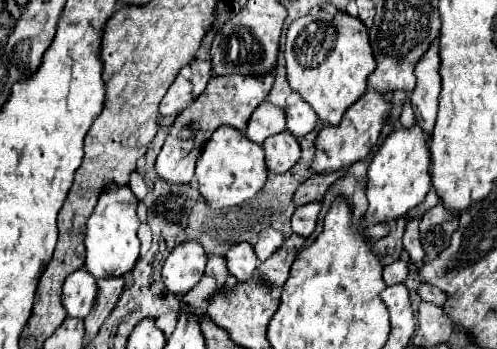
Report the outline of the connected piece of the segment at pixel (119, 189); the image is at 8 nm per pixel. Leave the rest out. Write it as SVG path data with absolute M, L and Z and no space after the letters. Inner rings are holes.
M107 182L105 188L101 190L95 212L87 220L87 236L85 236L85 248L87 248L85 268L95 278L121 276L133 270L139 258L139 248L141 248L139 236L137 236L137 230L141 226L141 220L137 216L137 204L139 200L135 198L129 186Z

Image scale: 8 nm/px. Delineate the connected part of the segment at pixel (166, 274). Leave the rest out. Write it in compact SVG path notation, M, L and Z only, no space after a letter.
M195 240L177 244L163 264L163 282L167 290L177 296L187 294L205 274L205 264L207 254L201 244L195 244Z

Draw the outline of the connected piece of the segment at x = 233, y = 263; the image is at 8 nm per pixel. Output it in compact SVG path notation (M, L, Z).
M243 242L243 244L237 244L231 248L231 252L227 252L227 268L229 272L239 280L239 282L247 282L257 264L259 264L259 258L255 258L255 250L251 244Z

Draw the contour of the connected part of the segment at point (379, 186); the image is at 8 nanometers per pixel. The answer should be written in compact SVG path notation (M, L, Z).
M413 124L411 128L399 128L393 130L379 152L375 154L373 162L369 164L367 170L367 200L369 208L365 212L365 222L367 224L377 224L377 222L389 222L397 220L401 216L407 216L407 212L423 202L431 188L431 174L429 174L429 164L431 164L431 134L423 132L419 124Z

